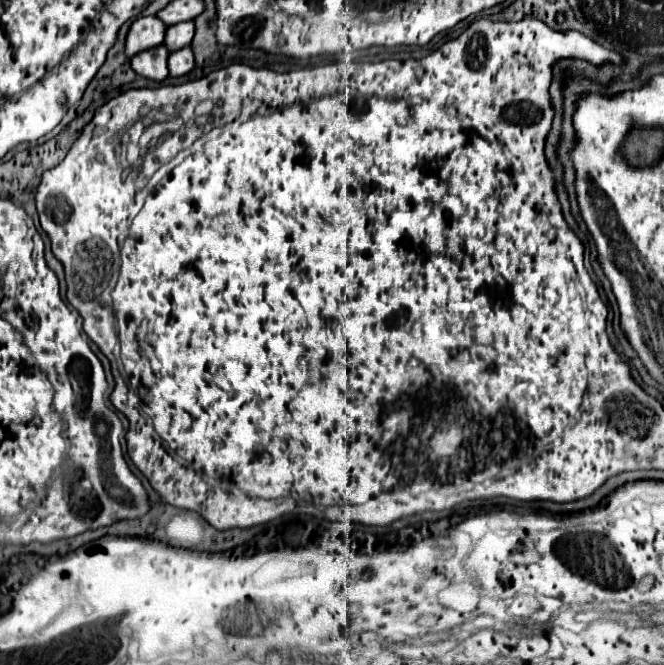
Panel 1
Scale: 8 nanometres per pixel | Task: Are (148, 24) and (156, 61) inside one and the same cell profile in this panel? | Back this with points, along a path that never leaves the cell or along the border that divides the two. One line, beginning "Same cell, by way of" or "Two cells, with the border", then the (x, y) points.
Two cells, with the border (130, 58), (146, 49), (159, 47), (163, 44)

